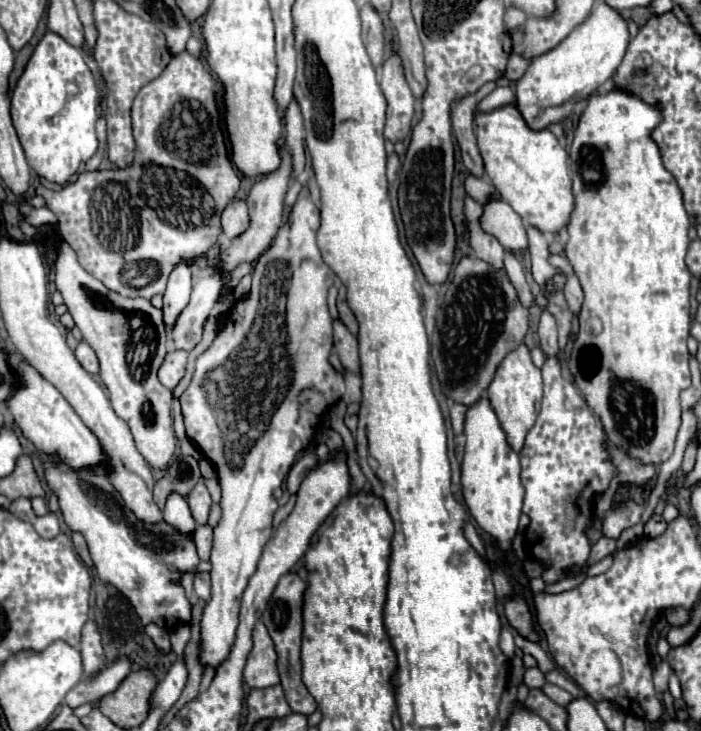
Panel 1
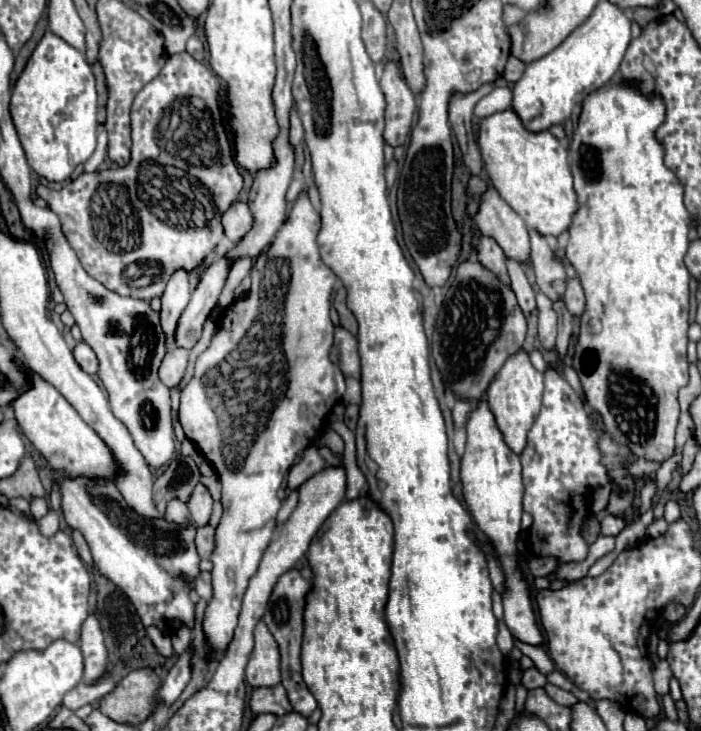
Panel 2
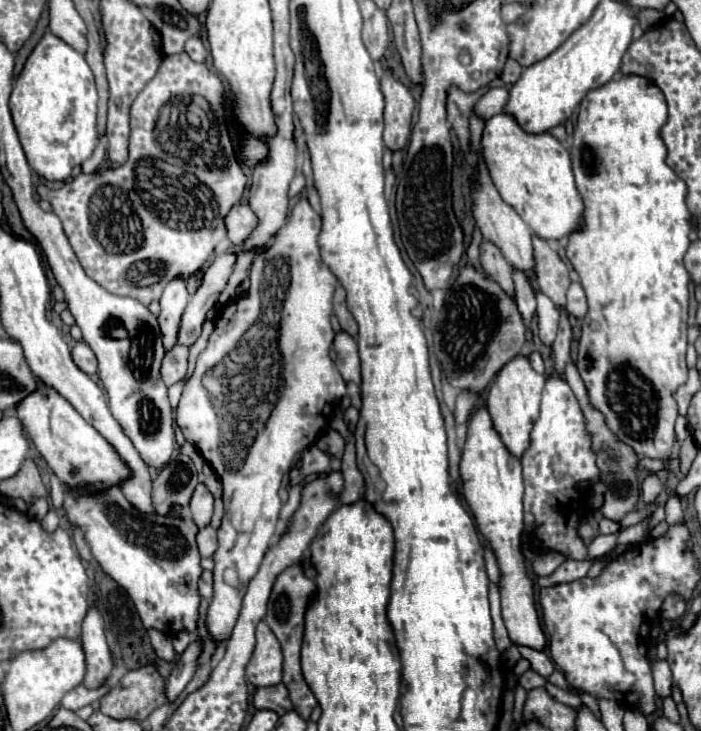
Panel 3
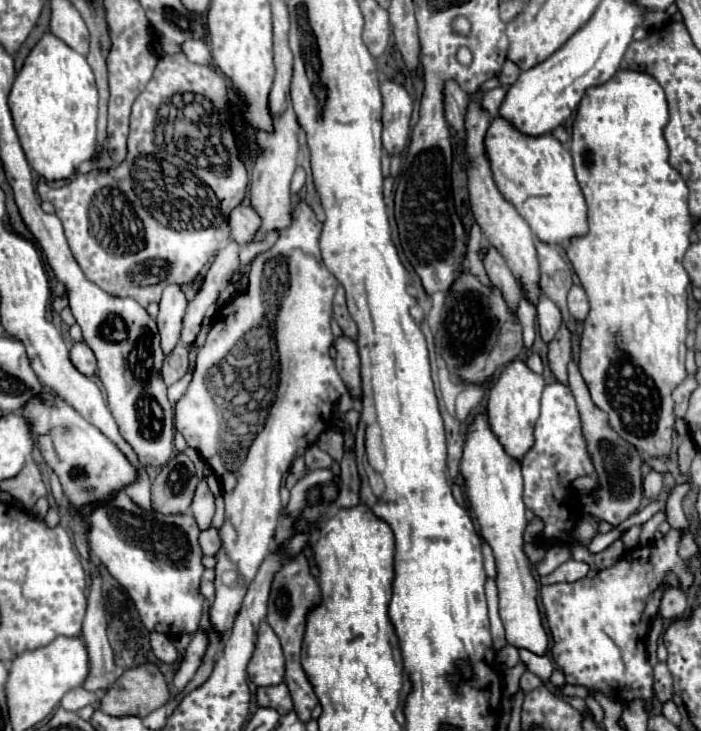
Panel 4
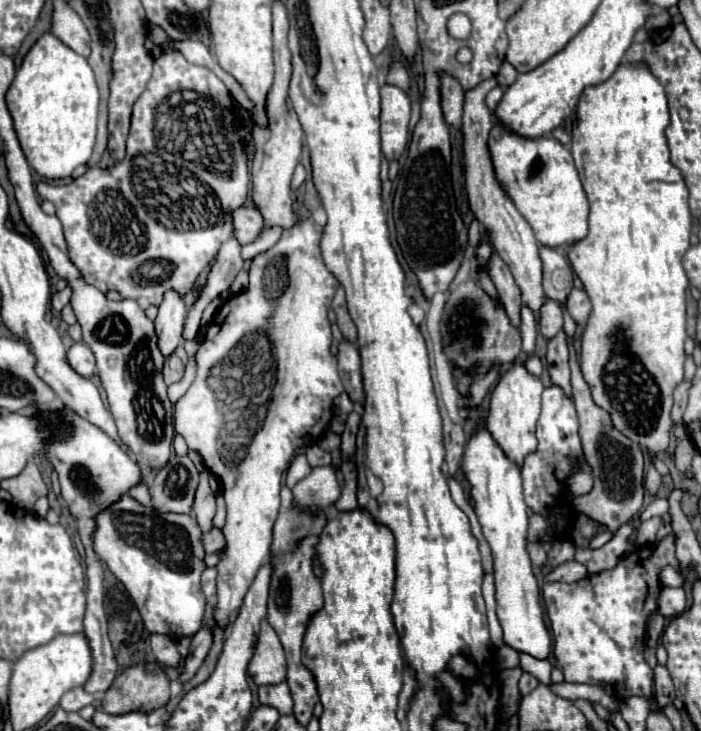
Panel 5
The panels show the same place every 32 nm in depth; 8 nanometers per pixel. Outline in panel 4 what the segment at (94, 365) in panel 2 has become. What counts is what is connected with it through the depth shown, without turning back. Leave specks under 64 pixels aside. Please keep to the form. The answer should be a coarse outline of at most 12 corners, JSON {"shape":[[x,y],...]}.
{"shape":[[84,342],[72,346],[70,360],[84,376],[96,374],[94,352]]}

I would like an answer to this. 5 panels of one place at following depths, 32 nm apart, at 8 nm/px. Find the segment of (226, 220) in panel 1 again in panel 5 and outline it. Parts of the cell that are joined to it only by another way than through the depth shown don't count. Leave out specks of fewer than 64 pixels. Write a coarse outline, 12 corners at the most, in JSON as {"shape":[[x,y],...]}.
{"shape":[[256,208],[234,210],[234,234],[242,246],[264,230]]}

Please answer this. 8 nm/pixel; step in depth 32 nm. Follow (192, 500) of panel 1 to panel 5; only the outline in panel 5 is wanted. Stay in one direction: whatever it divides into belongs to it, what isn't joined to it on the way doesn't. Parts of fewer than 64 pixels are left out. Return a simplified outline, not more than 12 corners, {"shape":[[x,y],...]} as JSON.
{"shape":[[208,472],[200,476],[192,508],[202,532],[210,532],[216,496]]}

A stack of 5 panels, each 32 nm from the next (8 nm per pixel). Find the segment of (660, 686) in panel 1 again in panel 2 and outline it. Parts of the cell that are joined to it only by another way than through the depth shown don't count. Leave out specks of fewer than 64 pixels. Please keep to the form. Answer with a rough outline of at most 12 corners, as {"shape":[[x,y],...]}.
{"shape":[[666,660],[654,666],[654,688],[658,696],[670,692],[672,670]]}

